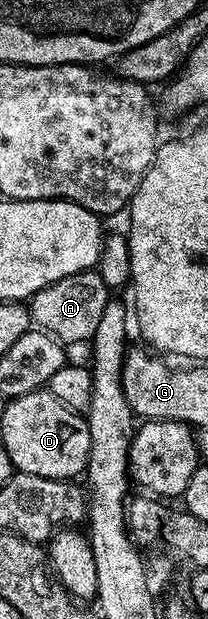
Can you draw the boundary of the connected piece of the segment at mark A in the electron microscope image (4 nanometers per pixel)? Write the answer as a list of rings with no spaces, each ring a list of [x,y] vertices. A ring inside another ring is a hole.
[[[99,271],[75,272],[70,278],[62,278],[31,296],[32,322],[37,329],[55,336],[65,345],[80,344],[83,340],[85,343],[91,341],[94,330],[98,330],[102,310],[106,310],[109,299],[110,289],[102,282]]]

